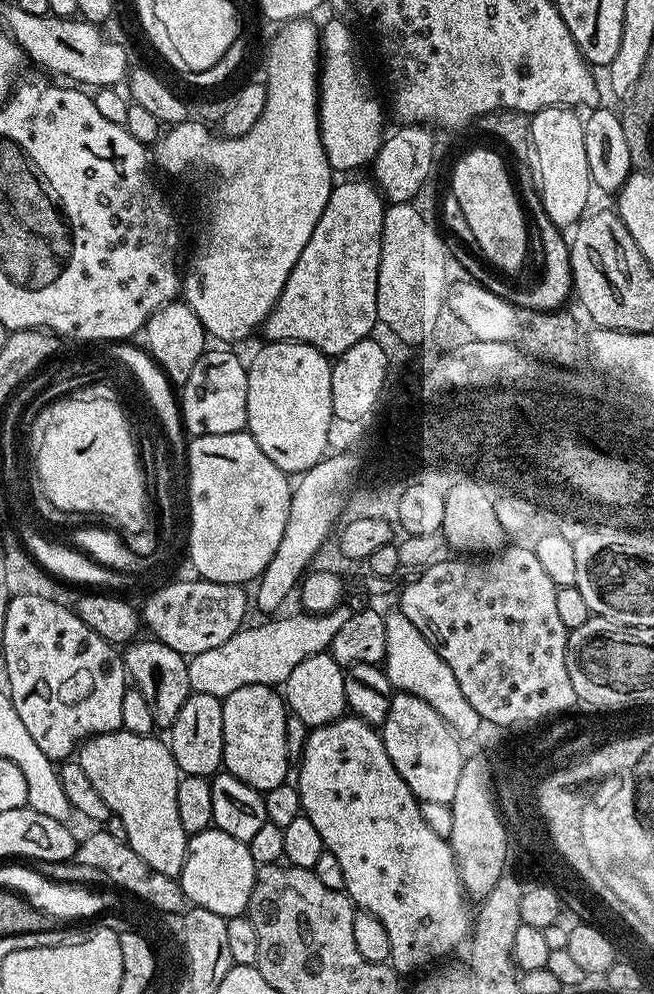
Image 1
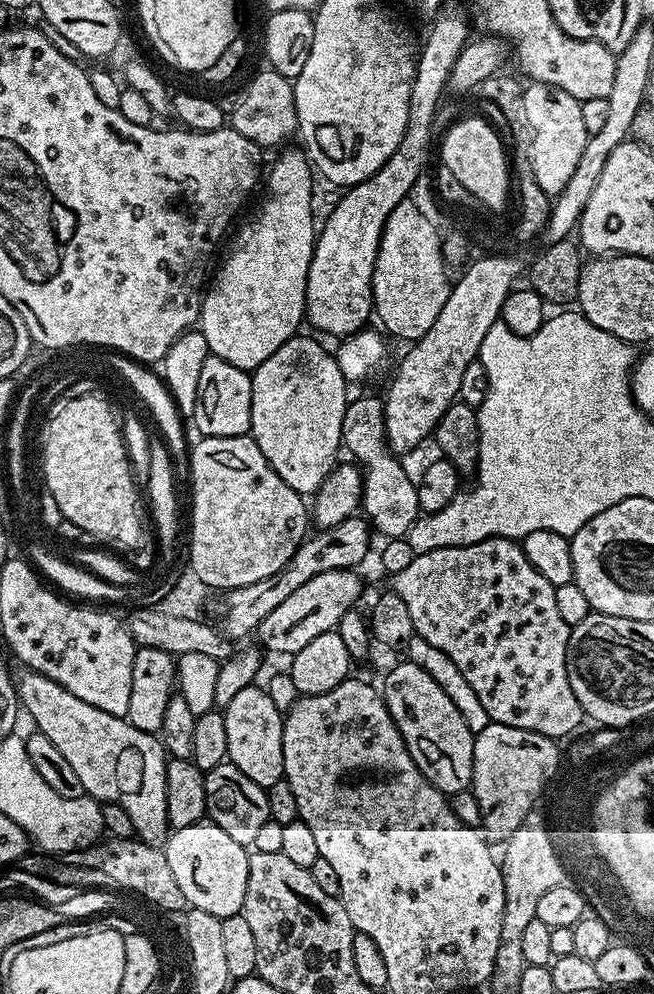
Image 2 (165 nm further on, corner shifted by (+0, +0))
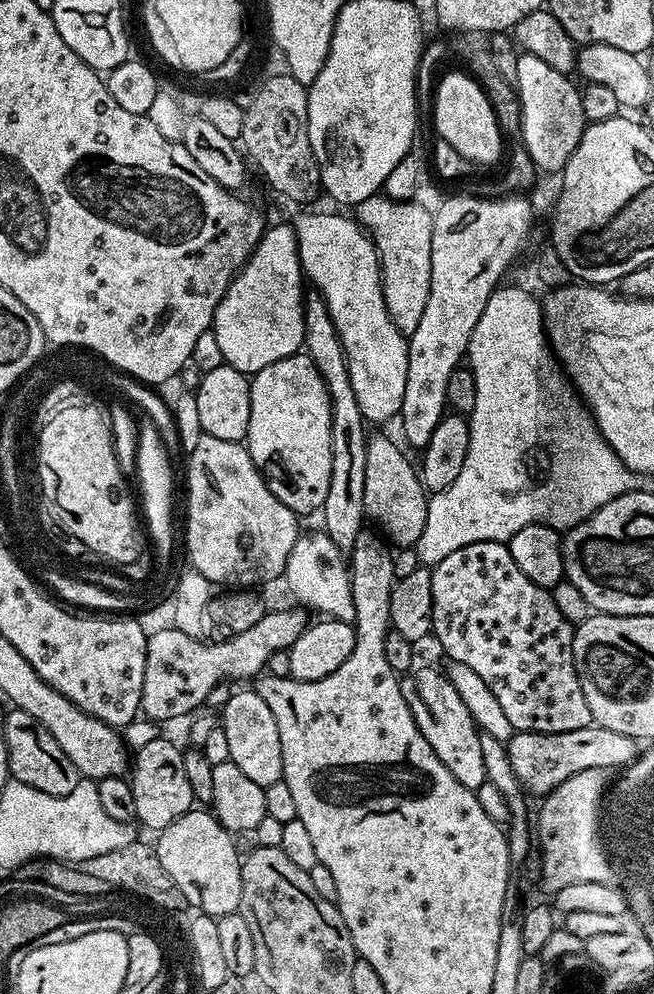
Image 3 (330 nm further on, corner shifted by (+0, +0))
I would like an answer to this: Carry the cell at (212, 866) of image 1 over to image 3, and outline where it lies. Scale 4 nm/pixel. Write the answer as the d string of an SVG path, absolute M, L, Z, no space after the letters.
M193 810L182 814L171 826L159 833L154 847L166 874L182 890L185 901L200 904L199 911L205 916L217 918L237 911L240 906L240 865L241 853L236 853L233 833L217 822L208 810Z

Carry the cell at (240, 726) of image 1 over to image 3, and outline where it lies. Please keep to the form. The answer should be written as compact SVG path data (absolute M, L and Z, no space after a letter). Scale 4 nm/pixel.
M255 690L236 692L224 704L222 727L226 734L226 742L230 746L228 759L243 770L250 779L258 782L264 789L277 783L284 775L282 770L282 742L278 742L278 722L274 722L274 714L270 714L270 706L262 702Z

